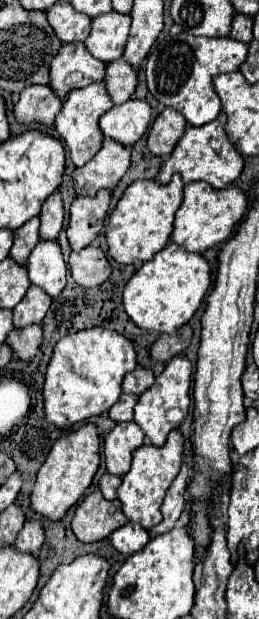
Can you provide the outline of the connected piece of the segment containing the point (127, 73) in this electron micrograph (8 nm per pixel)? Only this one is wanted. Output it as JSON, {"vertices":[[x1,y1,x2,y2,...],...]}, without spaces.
{"vertices":[[121,56,115,62,107,64,105,84,107,84,111,100,115,104,123,104,123,102,127,102,135,94,135,88,139,84,139,80,137,80,137,68,127,66,125,58]]}

